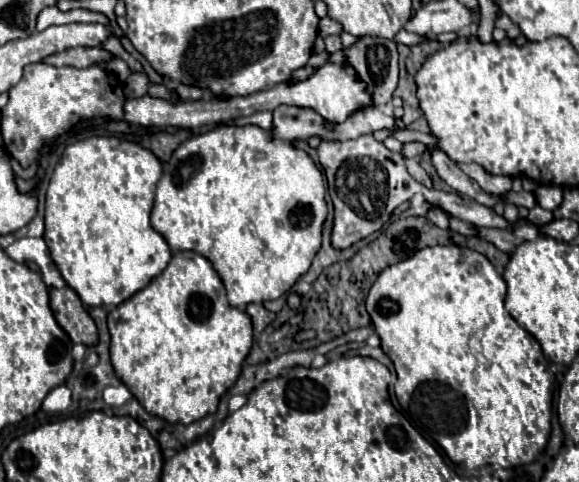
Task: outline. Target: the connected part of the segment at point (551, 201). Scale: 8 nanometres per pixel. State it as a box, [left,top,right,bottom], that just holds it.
[540,186,562,212]

